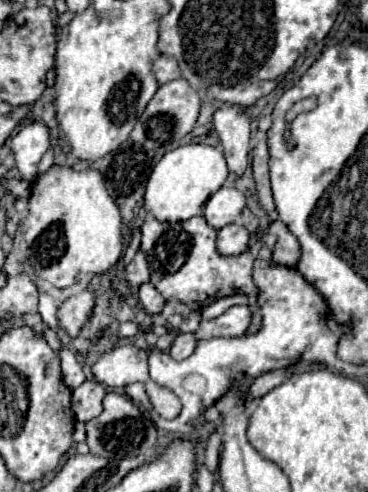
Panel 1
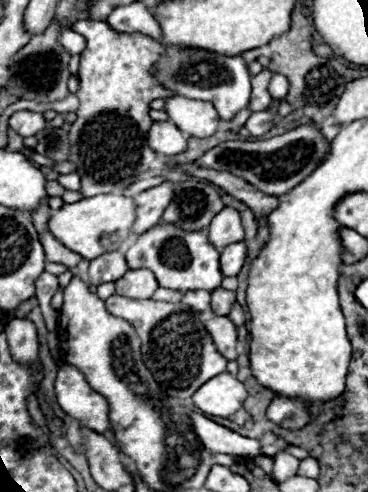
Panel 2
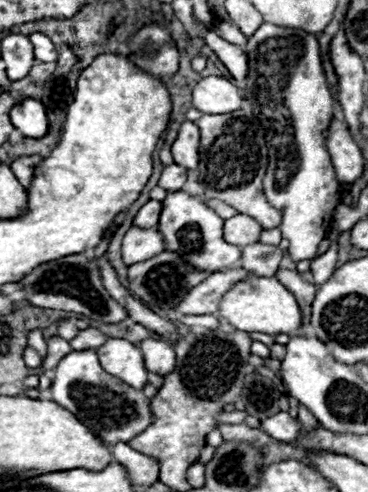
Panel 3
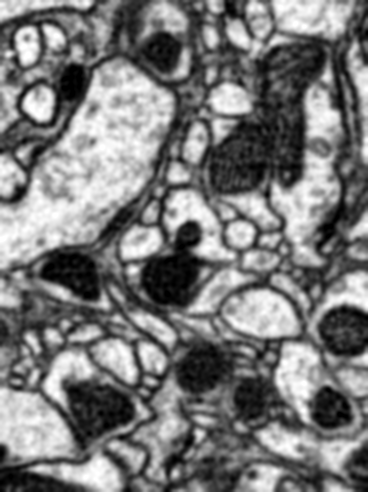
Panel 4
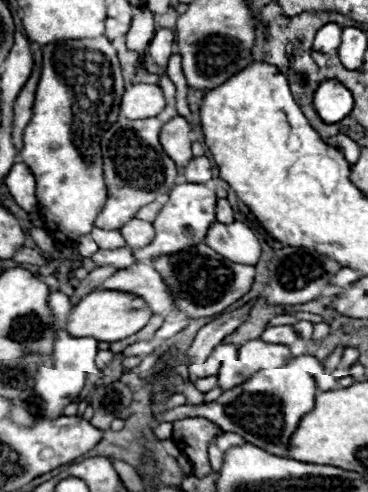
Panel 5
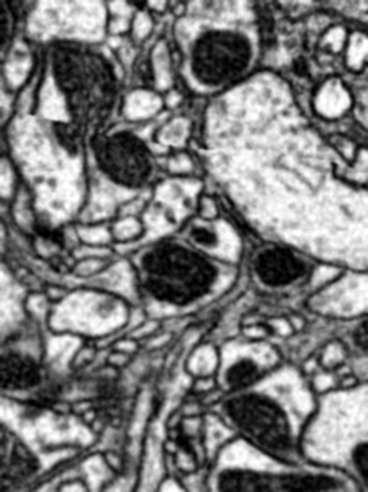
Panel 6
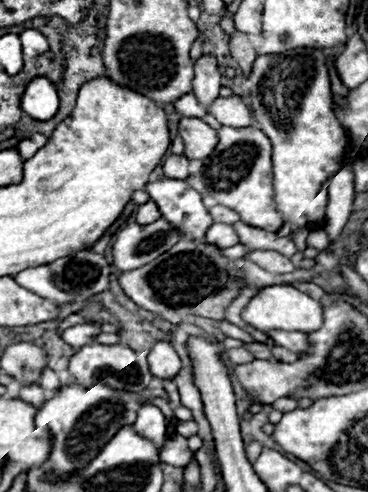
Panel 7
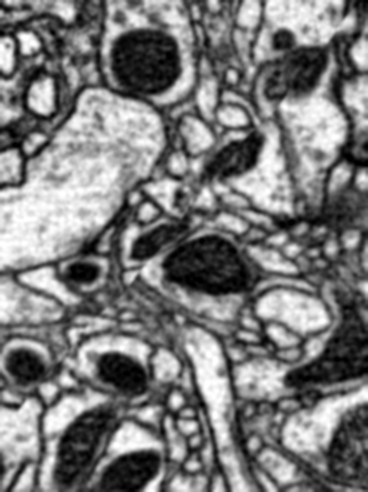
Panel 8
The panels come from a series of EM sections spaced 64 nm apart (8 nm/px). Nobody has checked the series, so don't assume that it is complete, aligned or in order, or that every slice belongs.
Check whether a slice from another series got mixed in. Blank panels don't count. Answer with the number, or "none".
1

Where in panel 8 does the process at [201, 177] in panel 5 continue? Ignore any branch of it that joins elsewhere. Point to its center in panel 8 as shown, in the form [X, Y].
[176, 164]

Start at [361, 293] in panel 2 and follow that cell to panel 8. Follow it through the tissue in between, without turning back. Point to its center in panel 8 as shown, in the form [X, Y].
[40, 99]

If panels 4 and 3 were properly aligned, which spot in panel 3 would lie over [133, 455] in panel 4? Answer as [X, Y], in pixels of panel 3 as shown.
[148, 458]

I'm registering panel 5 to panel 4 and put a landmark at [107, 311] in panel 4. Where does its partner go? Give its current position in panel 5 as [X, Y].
[268, 312]

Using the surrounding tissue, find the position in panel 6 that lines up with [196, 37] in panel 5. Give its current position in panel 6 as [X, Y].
[196, 38]

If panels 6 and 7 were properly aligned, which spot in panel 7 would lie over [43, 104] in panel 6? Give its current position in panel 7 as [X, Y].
[327, 108]

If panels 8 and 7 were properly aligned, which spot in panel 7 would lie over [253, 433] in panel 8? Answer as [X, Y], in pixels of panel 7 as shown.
[252, 433]

